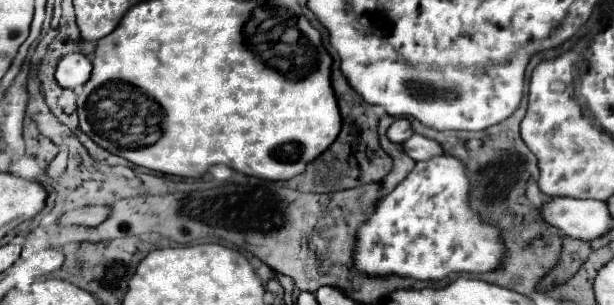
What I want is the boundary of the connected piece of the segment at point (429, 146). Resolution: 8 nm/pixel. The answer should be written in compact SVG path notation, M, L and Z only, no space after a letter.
M412 135L406 143L404 143L404 149L406 153L414 159L414 161L426 161L434 155L442 155L444 149L438 141L432 141L424 135Z

